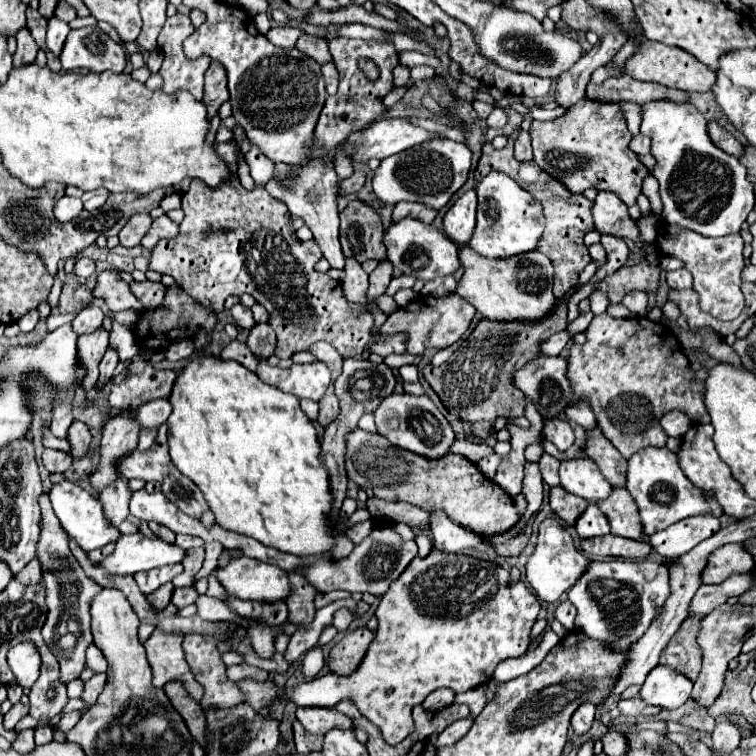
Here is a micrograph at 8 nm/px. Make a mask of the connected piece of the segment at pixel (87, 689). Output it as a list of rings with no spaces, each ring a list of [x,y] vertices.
[[[104,673],[94,675],[92,679],[88,679],[88,681],[84,683],[84,691],[82,691],[82,697],[80,697],[80,699],[86,703],[86,707],[94,705],[94,701],[98,699],[98,695],[100,695],[102,689],[104,689],[104,683],[106,683],[106,675],[104,675]]]

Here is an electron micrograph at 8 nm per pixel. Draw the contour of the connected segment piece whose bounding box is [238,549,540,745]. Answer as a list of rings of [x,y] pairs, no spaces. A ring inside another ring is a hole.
[[[434,549],[428,557],[416,557],[390,585],[388,593],[382,595],[382,601],[376,609],[376,639],[372,641],[360,667],[350,677],[328,673],[324,677],[306,681],[296,689],[284,689],[280,697],[276,695],[276,685],[272,681],[258,683],[246,679],[238,681],[238,687],[246,693],[248,705],[252,705],[256,711],[284,697],[290,697],[300,707],[334,707],[338,701],[350,697],[358,705],[360,713],[380,729],[384,741],[396,745],[414,731],[410,709],[422,703],[428,693],[440,687],[448,687],[454,693],[464,693],[478,685],[486,685],[500,661],[524,655],[530,645],[530,629],[536,623],[538,611],[540,603],[534,601],[534,595],[522,581],[512,581],[506,569],[486,569],[486,561],[482,559],[460,553],[438,553]]]

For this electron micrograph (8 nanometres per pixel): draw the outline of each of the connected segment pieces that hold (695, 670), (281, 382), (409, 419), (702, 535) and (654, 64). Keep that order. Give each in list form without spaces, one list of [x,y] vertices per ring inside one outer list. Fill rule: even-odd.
[[[686,617],[686,621],[680,625],[680,629],[674,633],[670,643],[662,651],[658,663],[678,673],[684,673],[690,681],[696,681],[702,669],[702,651],[698,649],[698,641],[696,641],[700,619],[702,617]]]
[[[260,359],[256,375],[260,377],[260,381],[292,393],[298,399],[318,401],[330,385],[330,369],[322,361],[292,363],[288,369],[280,369],[270,367],[266,361]]]
[[[392,393],[384,397],[384,401],[374,411],[378,433],[382,433],[392,445],[408,449],[412,453],[420,453],[424,457],[442,457],[448,453],[454,433],[438,411],[438,407],[426,395],[410,395],[410,393]]]
[[[694,515],[654,533],[654,537],[648,537],[648,543],[664,559],[678,559],[718,529],[720,521],[714,515]]]
[[[646,41],[642,45],[642,49],[638,49],[626,61],[626,73],[638,81],[654,81],[654,83],[662,83],[666,87],[688,91],[688,93],[712,91],[714,81],[716,81],[716,73],[712,69],[708,69],[706,65],[702,65],[694,55],[690,55],[678,47],[668,47],[658,41]]]

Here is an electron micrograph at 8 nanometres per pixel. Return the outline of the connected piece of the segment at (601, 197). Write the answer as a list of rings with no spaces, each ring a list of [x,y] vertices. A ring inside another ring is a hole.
[[[600,191],[596,195],[592,217],[594,217],[596,231],[600,231],[602,235],[614,235],[632,241],[636,241],[640,235],[636,223],[628,215],[628,207],[614,193]]]

